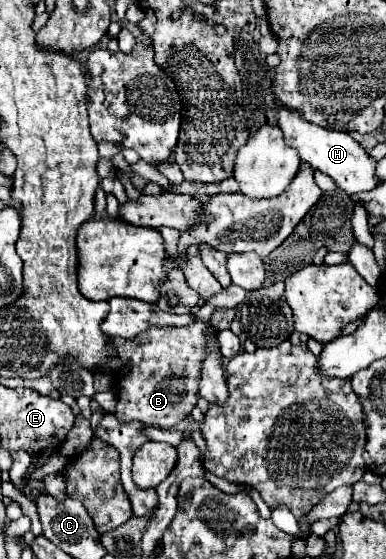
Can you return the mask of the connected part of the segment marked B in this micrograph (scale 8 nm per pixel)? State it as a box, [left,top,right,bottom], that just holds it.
[112,321,210,429]

